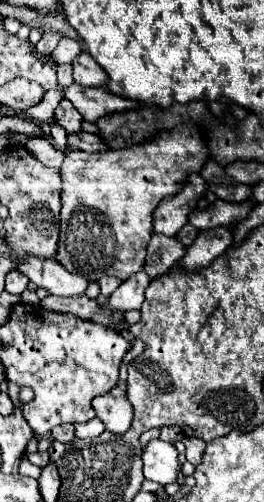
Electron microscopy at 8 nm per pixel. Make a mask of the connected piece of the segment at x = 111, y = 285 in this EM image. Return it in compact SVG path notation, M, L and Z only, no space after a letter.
M102 276L102 278L98 280L98 284L100 284L100 294L108 298L108 296L120 286L120 282L122 282L122 280L116 280L114 276Z

